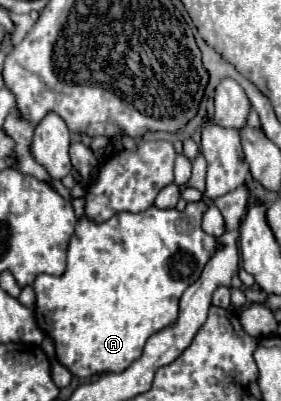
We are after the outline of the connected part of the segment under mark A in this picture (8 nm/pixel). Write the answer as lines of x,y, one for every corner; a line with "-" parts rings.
200,200
186,204
182,212
152,206
138,214
120,212
102,224
90,222
86,216
80,218
70,240
66,272
58,278
40,274
32,286
36,292
34,314
38,326
54,338
60,364
78,378
92,378
100,372
124,372
142,356
146,340
176,320
184,290
198,280
202,268
218,248
216,236
206,234
200,226
206,210
208,206

